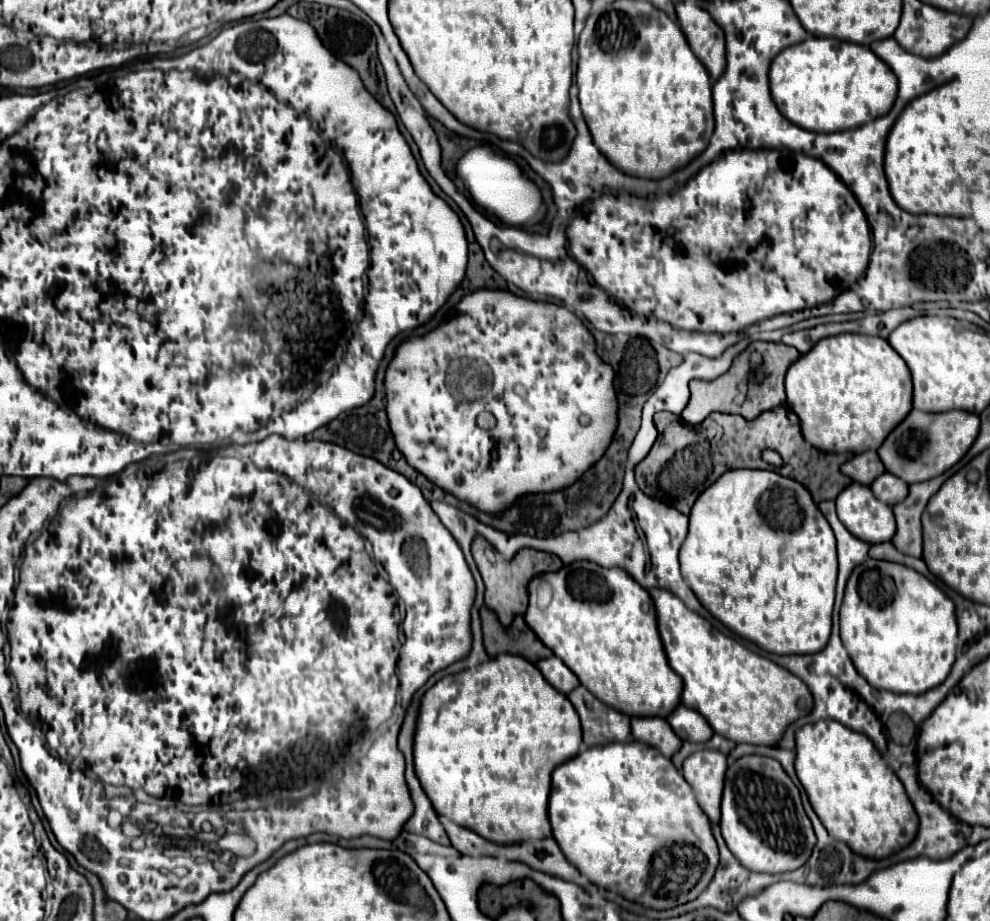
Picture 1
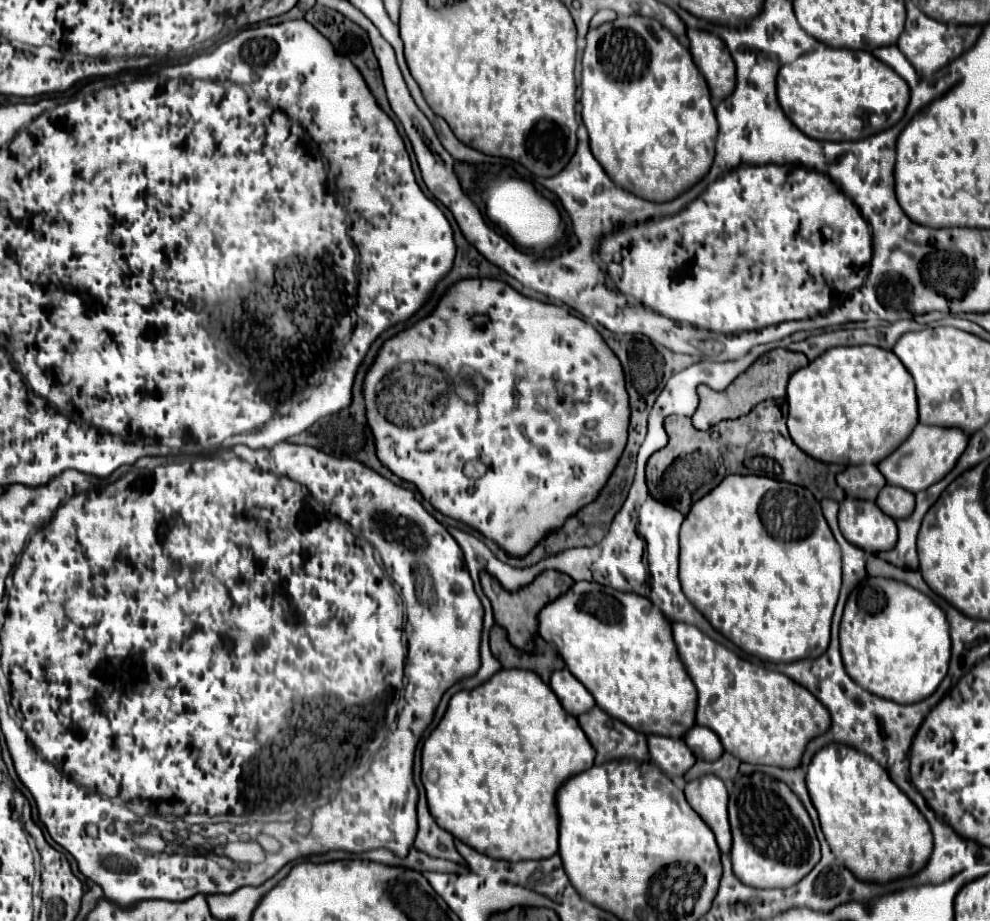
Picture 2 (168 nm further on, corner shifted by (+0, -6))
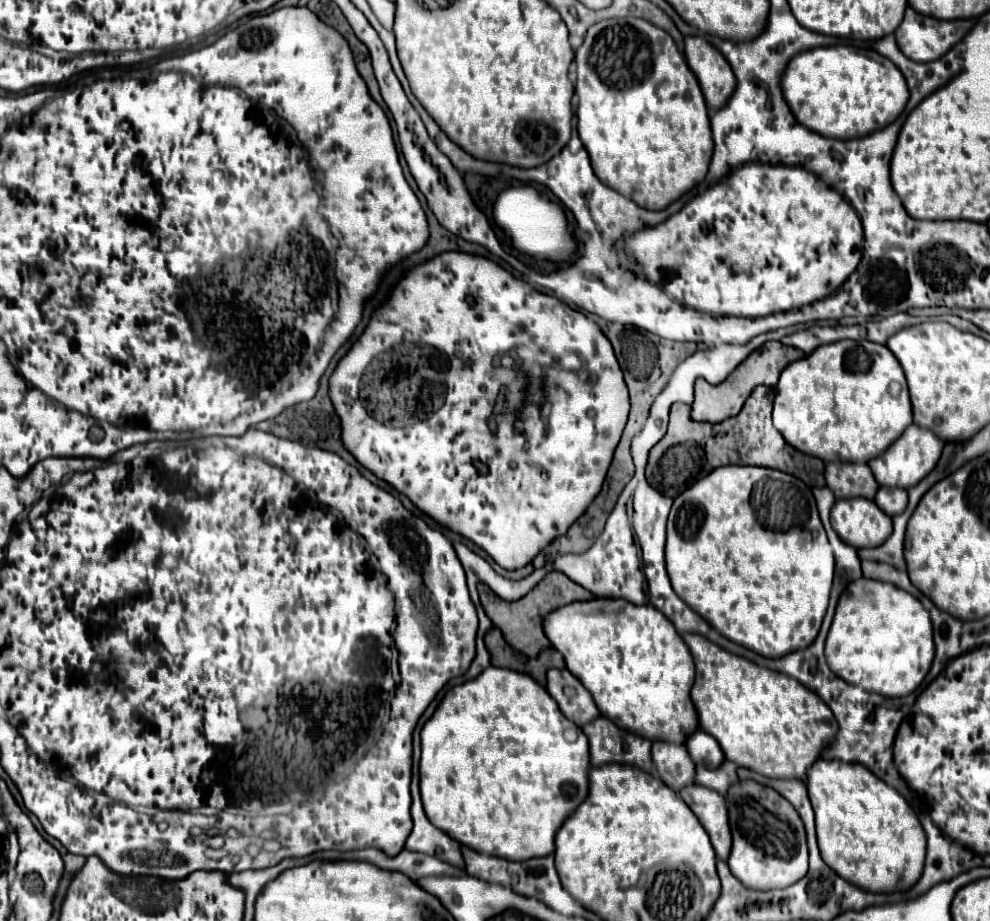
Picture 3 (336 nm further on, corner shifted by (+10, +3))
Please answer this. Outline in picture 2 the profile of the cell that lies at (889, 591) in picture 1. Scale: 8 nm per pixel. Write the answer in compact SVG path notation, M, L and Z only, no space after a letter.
M865 577L845 605L841 657L847 675L865 691L897 703L917 703L939 687L949 669L951 637L945 613L933 599L907 583Z

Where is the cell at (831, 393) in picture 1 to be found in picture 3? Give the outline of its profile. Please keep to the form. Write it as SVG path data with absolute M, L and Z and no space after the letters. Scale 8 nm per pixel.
M839 340L823 344L813 354L791 362L791 366L783 370L777 384L773 424L783 438L803 454L817 456L823 462L843 460L865 464L883 454L883 450L887 450L887 446L891 446L891 442L913 424L905 374L899 362L891 358L891 350L881 344L869 340Z

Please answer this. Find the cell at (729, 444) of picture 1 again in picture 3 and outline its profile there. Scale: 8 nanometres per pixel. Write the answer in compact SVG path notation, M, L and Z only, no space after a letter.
M757 386L747 398L743 410L737 416L727 418L719 424L695 422L689 416L689 404L673 404L669 430L663 436L663 440L659 440L659 444L653 446L649 454L647 482L653 488L657 488L661 494L675 498L681 494L683 488L705 478L711 470L727 464L737 464L737 454L739 454L741 464L745 466L765 466L765 468L783 470L787 474L801 478L807 486L825 486L823 460L817 458L817 468L815 468L813 458L807 454L803 458L803 454L793 446L789 446L779 434L779 430L771 424L773 396L775 396L773 388Z

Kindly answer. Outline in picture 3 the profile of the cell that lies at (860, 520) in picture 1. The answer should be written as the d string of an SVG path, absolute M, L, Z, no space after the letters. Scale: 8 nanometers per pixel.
M867 498L837 500L831 508L831 526L855 548L875 548L891 536L891 518Z

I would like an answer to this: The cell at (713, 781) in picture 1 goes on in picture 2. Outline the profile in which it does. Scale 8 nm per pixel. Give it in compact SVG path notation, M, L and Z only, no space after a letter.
M703 775L685 785L689 805L715 833L717 845L723 853L731 849L731 831L727 821L727 789L717 775Z

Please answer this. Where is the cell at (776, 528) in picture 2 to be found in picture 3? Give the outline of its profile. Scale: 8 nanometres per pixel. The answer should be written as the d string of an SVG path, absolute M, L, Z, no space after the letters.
M753 466L715 468L711 474L697 480L693 486L683 490L673 500L673 506L669 512L669 522L667 522L665 562L667 562L667 574L669 574L669 580L671 580L675 594L687 606L691 606L691 610L701 614L725 638L761 654L761 656L767 656L767 658L779 658L779 656L785 656L789 652L811 646L811 642L815 640L815 636L821 628L823 616L827 612L829 592L831 592L831 582L833 582L833 566L835 566L833 554L831 554L831 544L827 542L827 534L819 522L819 514L817 514L817 506L815 506L811 488L791 474L785 474L785 472L779 472L773 468L753 468Z

